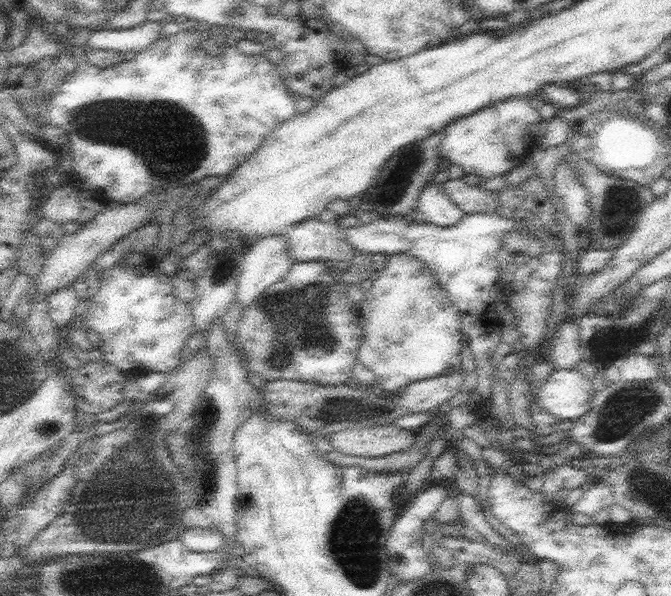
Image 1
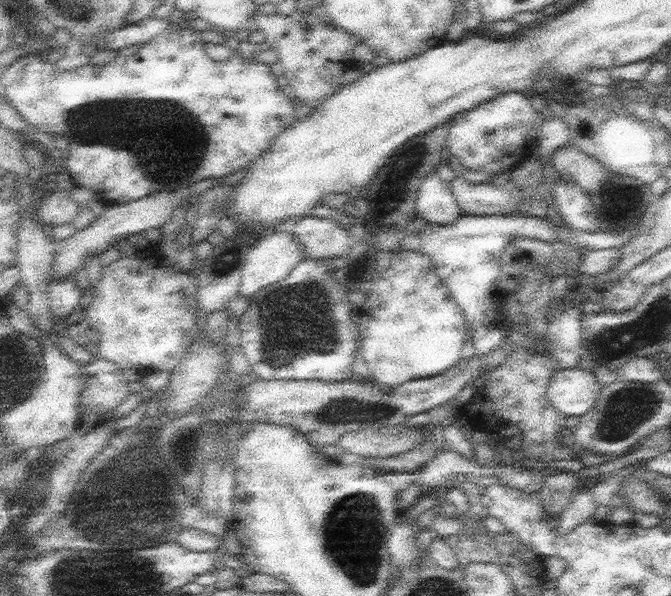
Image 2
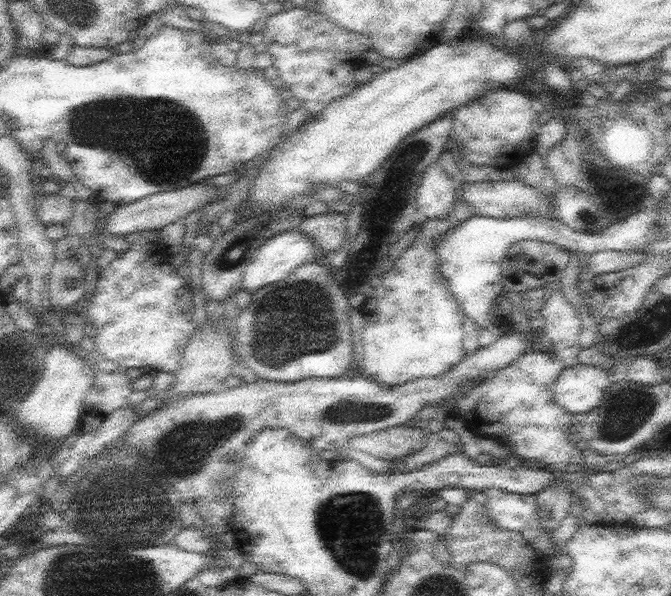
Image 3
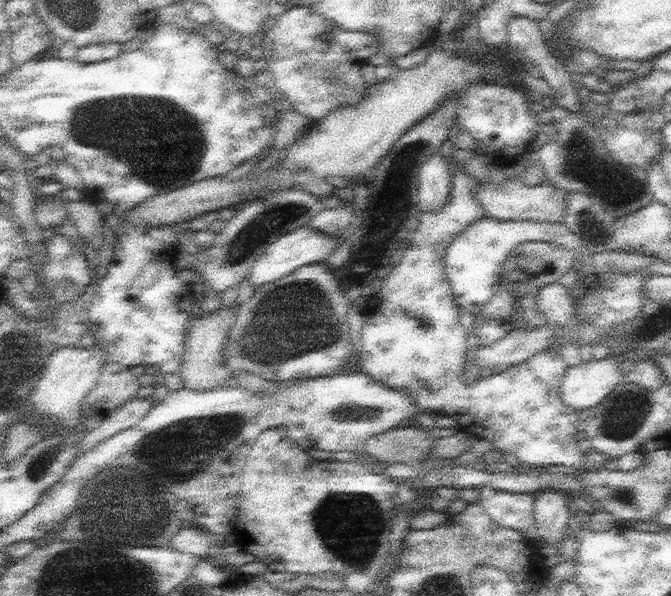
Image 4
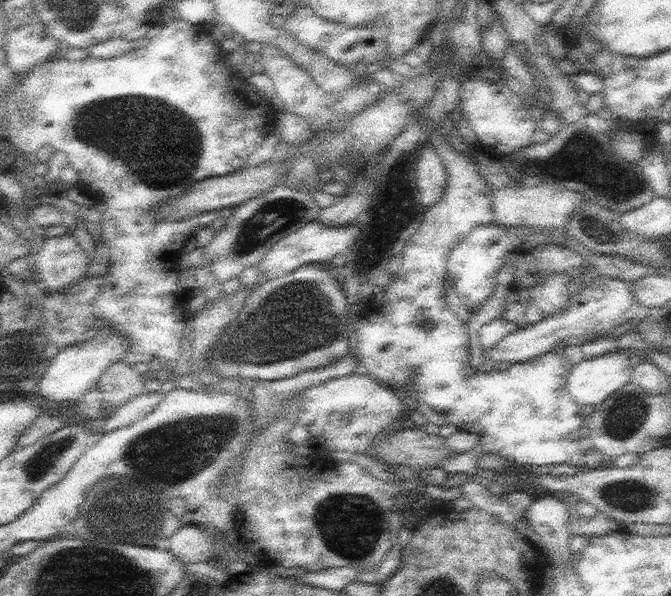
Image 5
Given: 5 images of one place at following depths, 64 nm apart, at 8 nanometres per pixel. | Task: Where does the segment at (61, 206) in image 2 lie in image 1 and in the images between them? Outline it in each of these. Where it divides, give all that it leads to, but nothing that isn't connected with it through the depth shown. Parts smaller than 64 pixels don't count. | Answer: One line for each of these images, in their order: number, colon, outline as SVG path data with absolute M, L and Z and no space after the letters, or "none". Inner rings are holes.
1: M59 186L49 194L39 216L47 222L67 226L75 222L81 212L83 208L79 204L79 192L73 186Z

